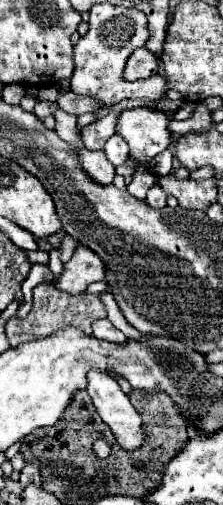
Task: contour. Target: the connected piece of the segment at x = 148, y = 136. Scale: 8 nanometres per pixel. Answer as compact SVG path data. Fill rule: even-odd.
M146 107L122 111L116 133L128 141L130 155L138 163L152 161L174 139L174 133L168 129L166 115L162 111Z

